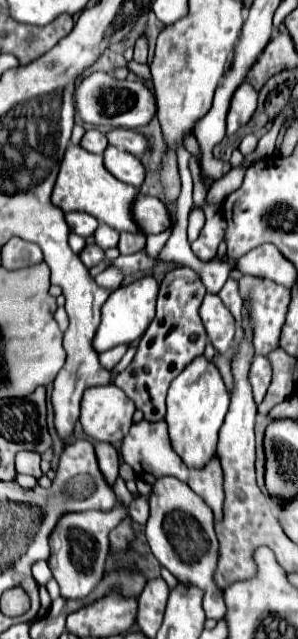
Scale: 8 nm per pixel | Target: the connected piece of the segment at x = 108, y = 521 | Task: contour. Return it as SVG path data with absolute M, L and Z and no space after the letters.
M116 505L112 511L80 511L80 513L66 513L58 519L52 535L50 535L50 559L48 567L54 579L60 585L60 593L64 599L78 599L86 597L96 583L102 579L104 563L108 555L108 535L110 531L122 523L128 515L128 507Z

